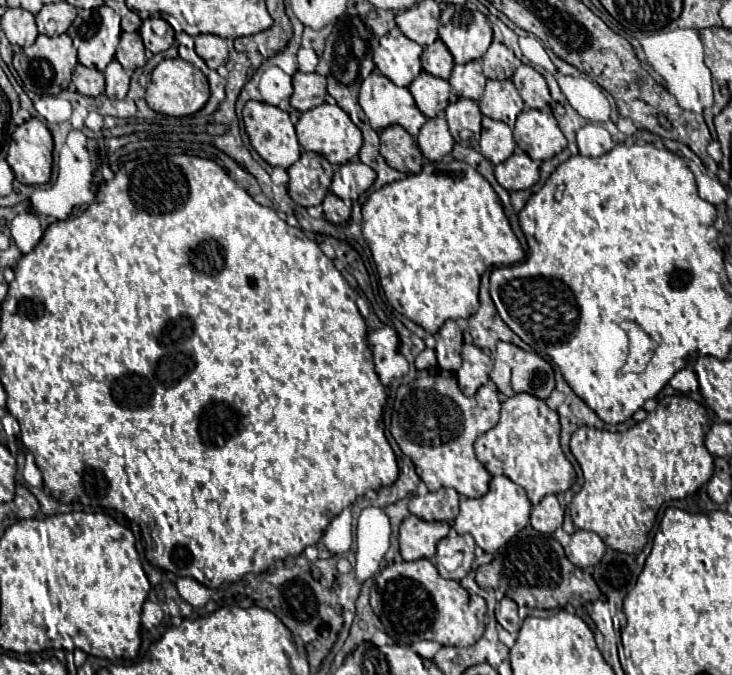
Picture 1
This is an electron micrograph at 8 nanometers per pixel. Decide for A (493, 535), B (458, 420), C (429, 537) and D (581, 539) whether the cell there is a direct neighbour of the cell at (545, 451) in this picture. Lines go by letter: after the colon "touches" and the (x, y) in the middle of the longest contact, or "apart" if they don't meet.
A: touches (516, 484)
B: touches (479, 436)
C: apart
D: apart

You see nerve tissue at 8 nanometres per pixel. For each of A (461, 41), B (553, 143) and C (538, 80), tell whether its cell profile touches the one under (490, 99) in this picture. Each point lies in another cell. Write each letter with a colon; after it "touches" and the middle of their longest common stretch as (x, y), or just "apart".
A: apart
B: touches (518, 115)
C: touches (518, 92)

